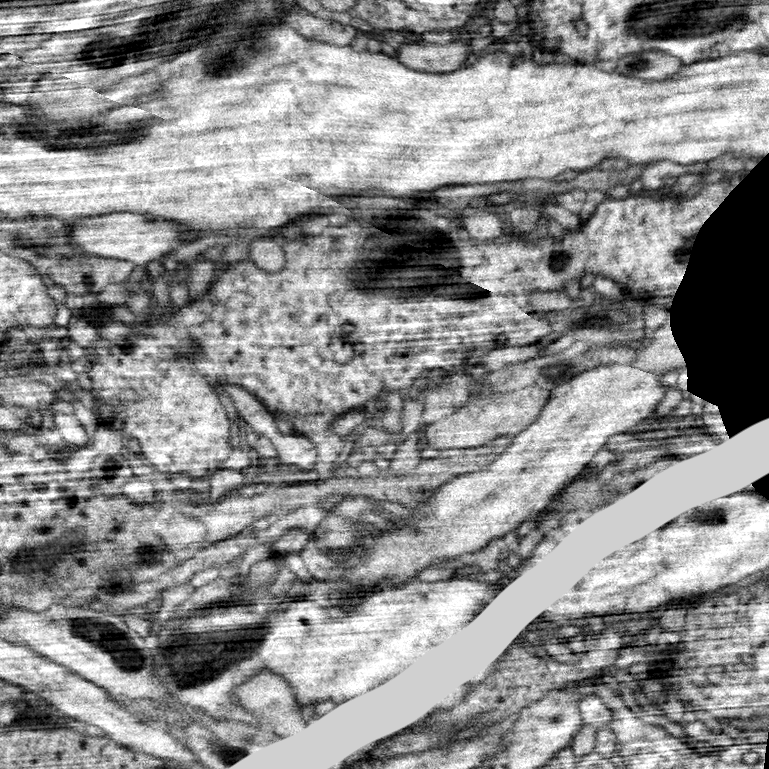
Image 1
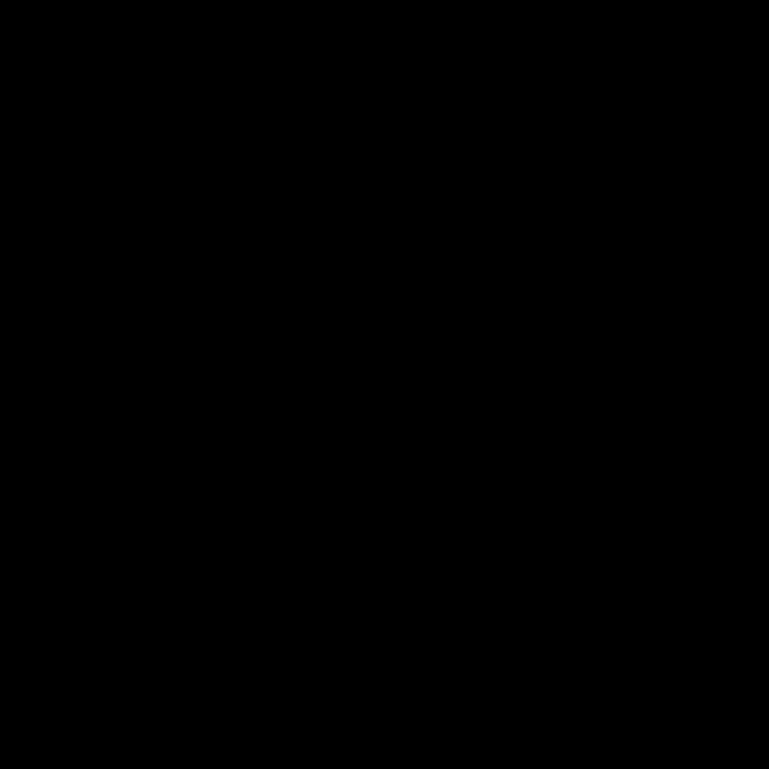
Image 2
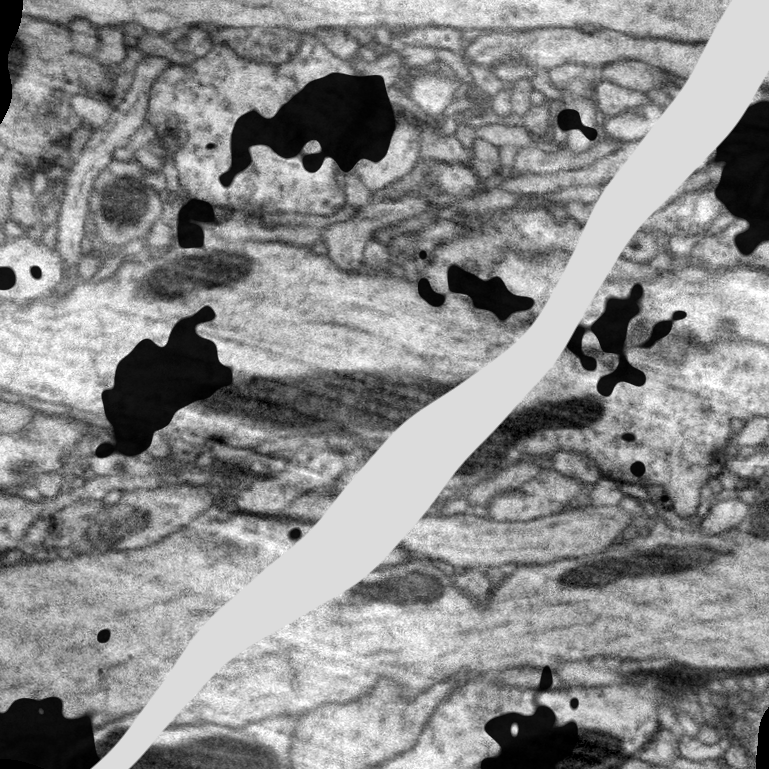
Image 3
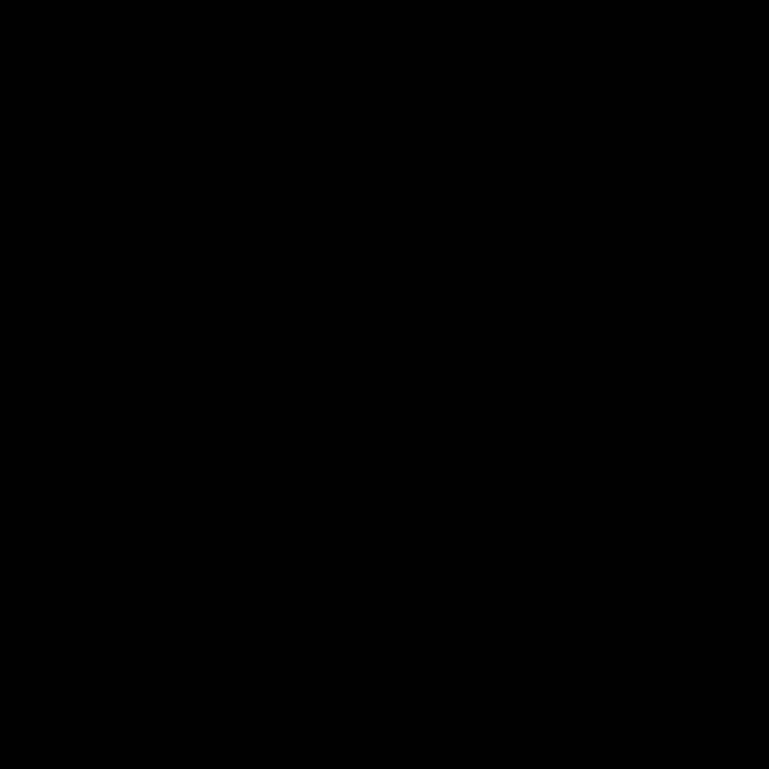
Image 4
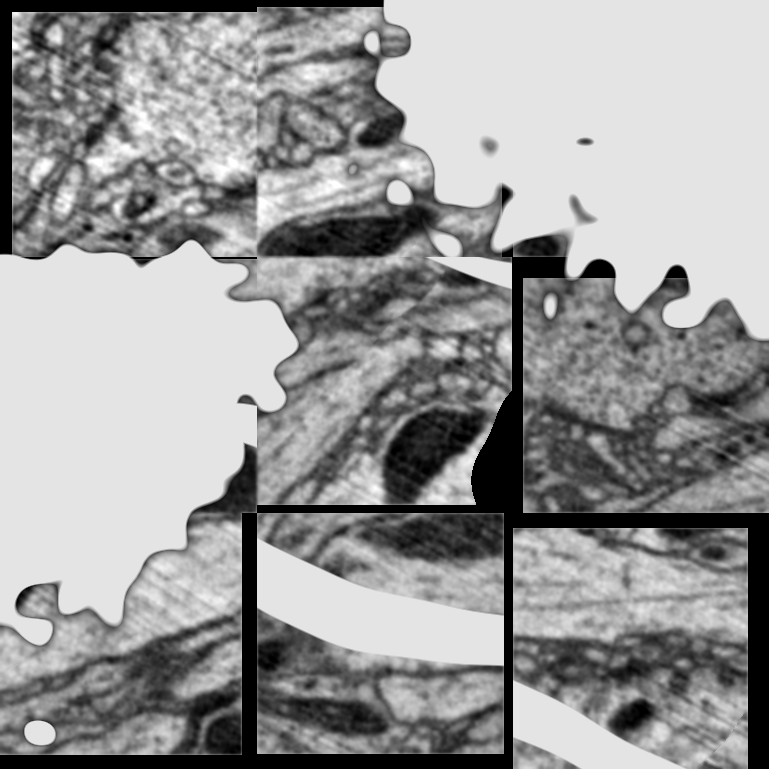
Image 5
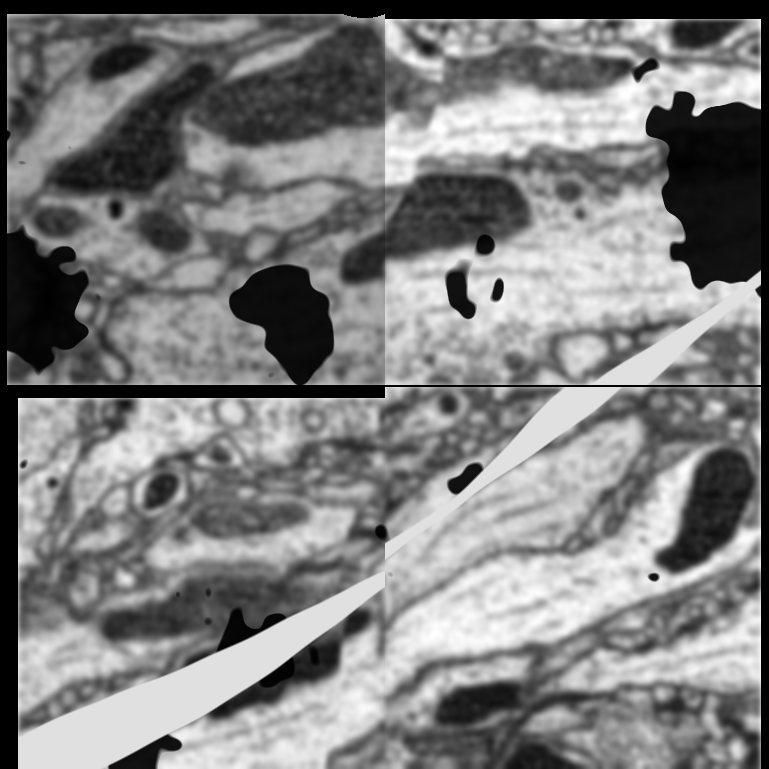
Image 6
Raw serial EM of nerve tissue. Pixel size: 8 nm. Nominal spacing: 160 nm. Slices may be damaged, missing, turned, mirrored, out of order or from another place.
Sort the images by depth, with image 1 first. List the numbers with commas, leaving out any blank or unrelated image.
1, 5, 6, 3

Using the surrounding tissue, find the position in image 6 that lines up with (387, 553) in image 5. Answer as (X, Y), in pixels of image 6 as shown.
(162, 132)

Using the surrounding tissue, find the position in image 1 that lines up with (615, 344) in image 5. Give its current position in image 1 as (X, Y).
(317, 368)

